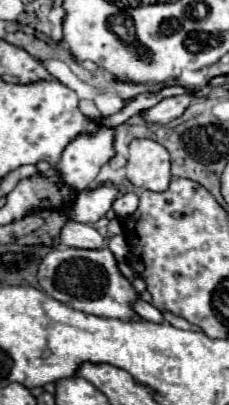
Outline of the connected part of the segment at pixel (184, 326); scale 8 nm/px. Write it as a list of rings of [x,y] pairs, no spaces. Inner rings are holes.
[[[165,312],[165,320],[167,320],[169,324],[173,324],[175,328],[181,328],[181,330],[201,330],[201,328],[197,328],[195,324],[187,322],[185,318],[179,318],[179,316],[173,316],[173,314],[169,314],[169,312]]]

